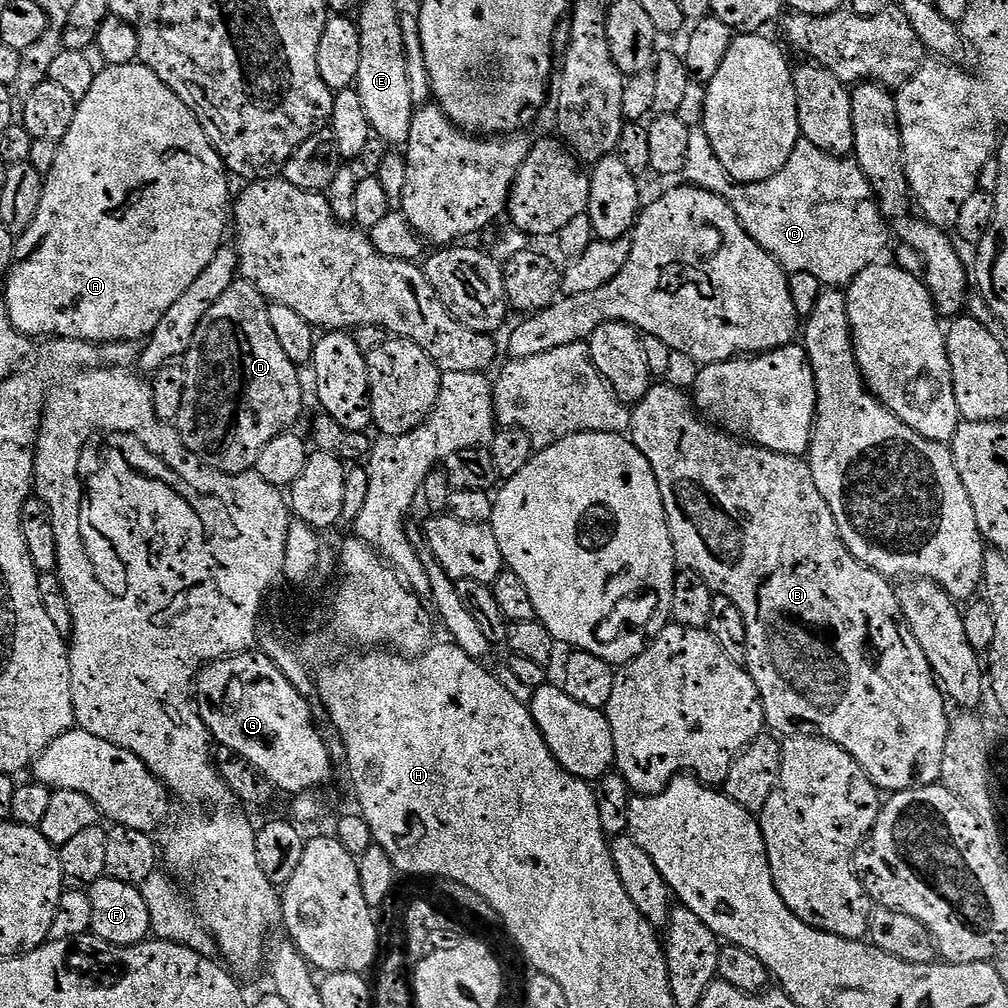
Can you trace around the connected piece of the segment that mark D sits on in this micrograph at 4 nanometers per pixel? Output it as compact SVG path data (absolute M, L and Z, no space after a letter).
M243 278L233 279L232 285L204 311L204 317L198 322L198 326L192 335L192 341L188 343L188 351L182 357L182 363L184 363L184 368L182 367L184 378L182 406L178 410L174 421L174 427L180 435L180 441L184 443L186 450L194 453L207 468L213 468L219 472L253 471L262 446L266 446L266 442L270 442L275 436L281 435L287 429L284 427L295 418L296 407L300 404L300 380L296 377L297 365L293 364L291 358L286 354L286 350L282 350L282 346L278 346L278 340L274 338L274 332L270 330L266 313L266 301L253 284L249 284Z

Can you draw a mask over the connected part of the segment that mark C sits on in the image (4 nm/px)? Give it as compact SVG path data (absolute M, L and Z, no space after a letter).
M692 134L689 135L684 154L682 176L688 179L685 181L689 185L705 188L715 196L721 196L734 210L748 237L759 248L766 250L766 254L773 256L785 273L801 272L810 274L824 286L844 286L873 263L876 252L882 248L880 239L884 236L884 228L886 232L886 224L880 221L880 214L872 202L871 189L855 159L843 160L842 157L818 150L818 146L801 138L793 146L786 164L772 176L752 184L739 184L733 183L731 177L722 170L708 139L702 134Z

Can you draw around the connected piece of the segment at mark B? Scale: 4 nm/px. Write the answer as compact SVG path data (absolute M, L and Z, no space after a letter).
M667 382L653 383L648 393L641 400L635 401L630 412L630 439L632 445L650 464L650 470L658 482L664 507L664 520L668 523L669 536L672 539L672 555L675 563L685 564L683 567L693 577L699 578L707 589L715 595L728 598L744 620L742 644L746 651L743 653L742 660L746 665L746 670L752 675L752 681L756 684L760 695L763 723L765 725L768 723L774 731L781 732L781 737L784 738L821 736L822 739L829 740L831 744L837 744L839 748L846 750L846 754L850 754L850 758L854 758L854 762L858 762L858 766L881 793L891 794L913 787L912 775L916 772L916 763L919 762L920 755L931 746L932 739L939 732L939 736L941 735L945 727L944 704L946 705L946 700L940 689L936 687L932 673L927 671L925 665L917 659L906 639L905 629L898 619L893 585L888 585L891 583L885 577L879 576L877 572L870 570L862 562L858 562L846 550L840 536L836 533L836 523L822 494L818 494L818 490L812 485L807 463L799 456L787 456L774 450L757 448L755 444L729 436L727 432L721 432L719 428L701 419L691 399L681 389L674 388Z

